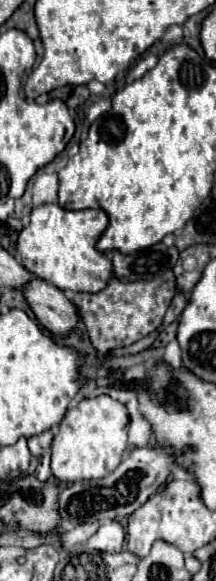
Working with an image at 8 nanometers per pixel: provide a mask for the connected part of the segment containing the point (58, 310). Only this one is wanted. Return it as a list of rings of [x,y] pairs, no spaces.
[[[32,278],[22,286],[22,294],[36,314],[38,322],[56,336],[70,334],[80,318],[76,318],[76,306],[68,302],[62,290],[42,278]]]

